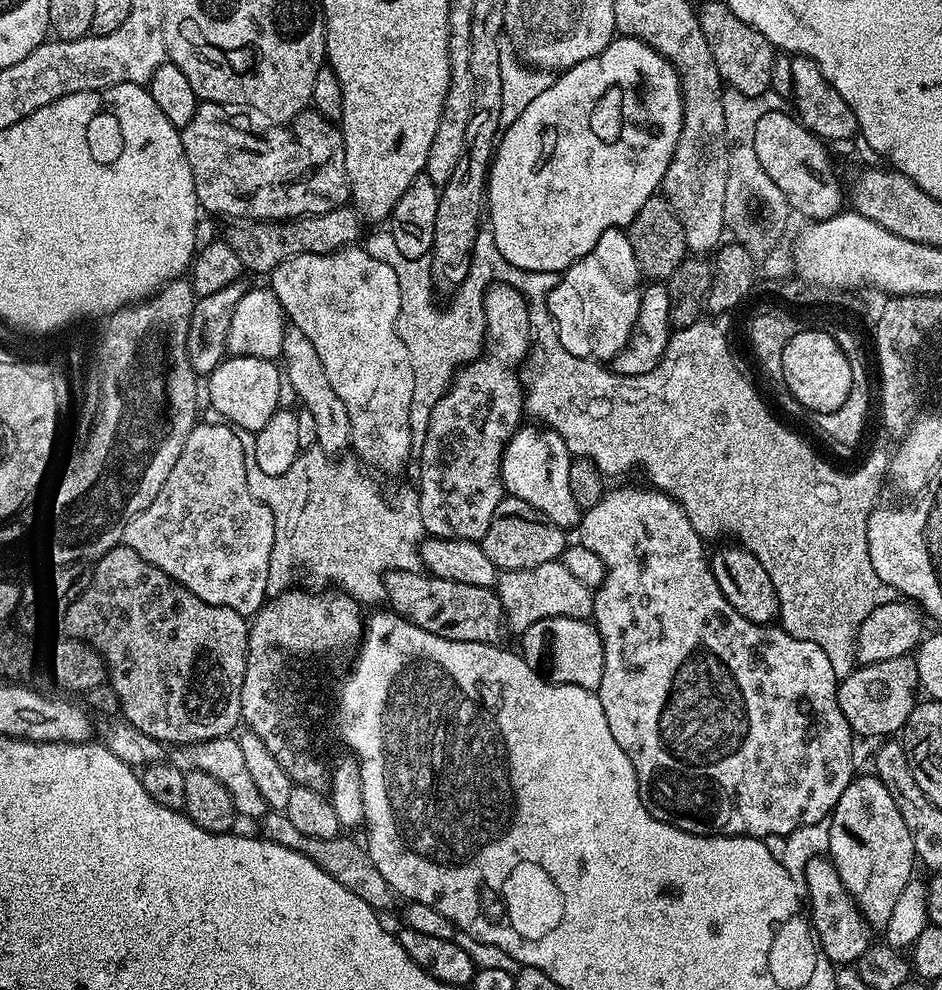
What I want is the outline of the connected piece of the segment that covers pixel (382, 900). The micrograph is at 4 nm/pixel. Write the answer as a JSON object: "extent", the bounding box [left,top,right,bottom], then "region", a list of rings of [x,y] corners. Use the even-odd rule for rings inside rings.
{"extent":[262,810,398,910],"region":[[[269,810],[262,817],[262,836],[263,839],[274,842],[278,846],[286,846],[295,852],[301,852],[303,856],[309,856],[317,866],[326,870],[330,878],[337,880],[346,890],[358,894],[362,902],[366,902],[370,907],[377,910],[392,908],[398,903],[396,891],[382,878],[378,871],[378,866],[374,866],[374,858],[370,858],[367,847],[356,840],[347,840],[344,834],[334,838],[310,838],[310,834],[302,834],[290,822],[290,818],[282,810]]]}

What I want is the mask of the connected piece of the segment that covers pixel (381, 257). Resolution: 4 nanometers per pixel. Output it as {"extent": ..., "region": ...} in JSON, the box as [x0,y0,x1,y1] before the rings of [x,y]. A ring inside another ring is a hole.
{"extent":[362,230,522,442],"region":[[[388,230],[376,232],[368,241],[366,240],[363,241],[362,247],[364,251],[370,254],[370,258],[378,258],[378,262],[386,262],[386,266],[390,266],[390,270],[394,270],[394,274],[398,274],[400,313],[398,314],[396,329],[406,346],[406,350],[410,350],[410,362],[414,366],[414,398],[410,402],[410,428],[413,441],[420,442],[423,441],[426,430],[430,426],[430,414],[434,410],[434,406],[444,397],[444,393],[448,391],[448,387],[455,380],[456,373],[466,363],[466,357],[464,357],[464,332],[474,331],[476,324],[478,328],[478,318],[484,315],[484,293],[488,291],[488,285],[495,280],[513,286],[519,285],[522,273],[520,269],[504,261],[491,235],[481,235],[476,242],[475,250],[472,251],[472,265],[468,271],[468,277],[465,278],[464,283],[459,288],[455,289],[453,296],[456,297],[445,308],[439,308],[436,305],[435,294],[437,295],[437,293],[434,291],[432,283],[431,259],[411,260],[406,258],[406,254],[402,254],[402,250],[398,250],[398,245],[394,243],[392,233]]]}

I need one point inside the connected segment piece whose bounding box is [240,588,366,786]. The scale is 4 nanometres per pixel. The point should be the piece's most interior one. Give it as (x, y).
(327, 621)

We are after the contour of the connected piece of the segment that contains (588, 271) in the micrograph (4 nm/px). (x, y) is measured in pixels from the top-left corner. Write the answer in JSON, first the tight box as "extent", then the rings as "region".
{"extent":[546,230,642,362],"region":[[[606,230],[594,250],[575,260],[557,280],[548,300],[546,296],[546,307],[562,346],[583,360],[610,362],[628,346],[640,319],[642,273],[627,231]]]}

